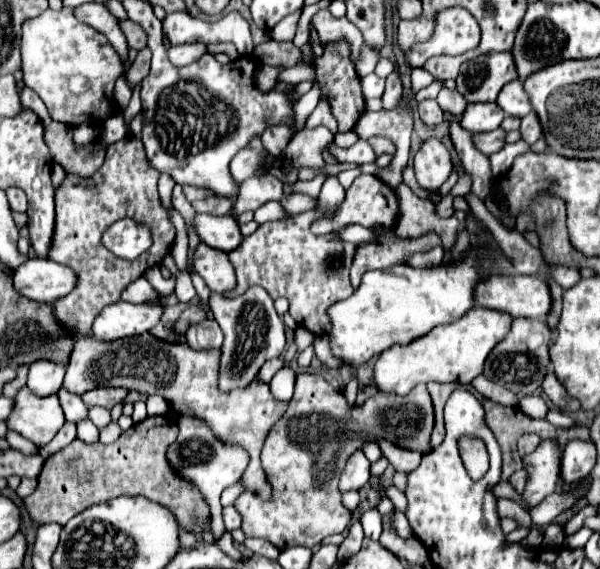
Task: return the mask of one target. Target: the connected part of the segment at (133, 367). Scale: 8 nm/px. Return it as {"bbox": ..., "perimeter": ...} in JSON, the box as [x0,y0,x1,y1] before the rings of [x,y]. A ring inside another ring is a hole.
{"bbox":[64,333,288,499],"perimeter":[[[88,333],[86,337],[80,337],[80,341],[76,341],[74,345],[72,357],[66,365],[64,387],[76,395],[82,395],[96,387],[122,387],[128,391],[138,391],[146,397],[164,397],[174,413],[204,419],[210,431],[216,433],[216,437],[224,445],[244,447],[250,455],[250,463],[240,483],[246,491],[256,493],[262,499],[268,499],[272,497],[272,487],[260,465],[260,449],[270,427],[284,415],[288,403],[276,401],[268,385],[258,381],[258,377],[254,377],[254,381],[246,387],[232,389],[228,393],[220,391],[220,357],[220,349],[194,351],[188,343],[160,341],[150,333],[124,337],[116,341],[100,341],[92,333]]]}

